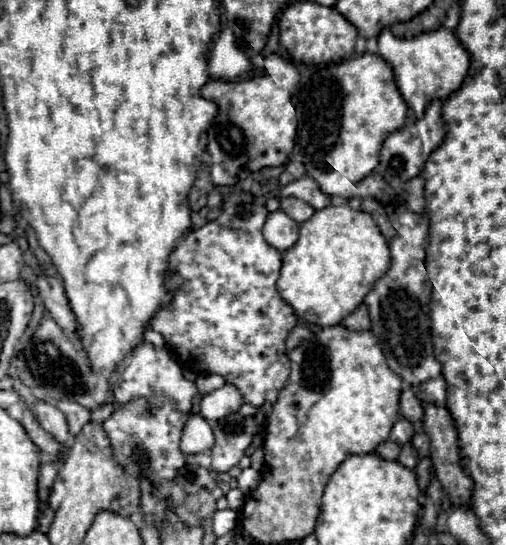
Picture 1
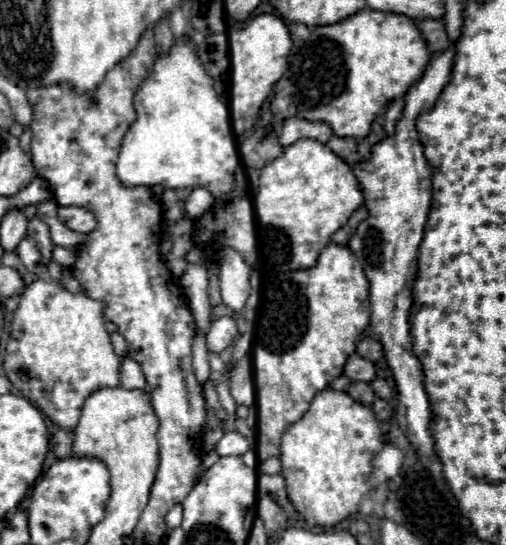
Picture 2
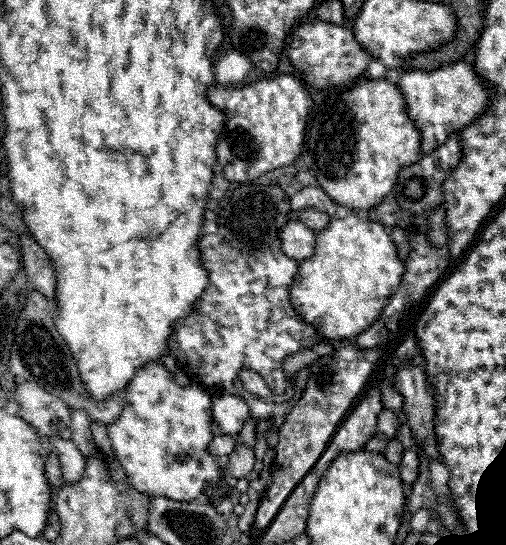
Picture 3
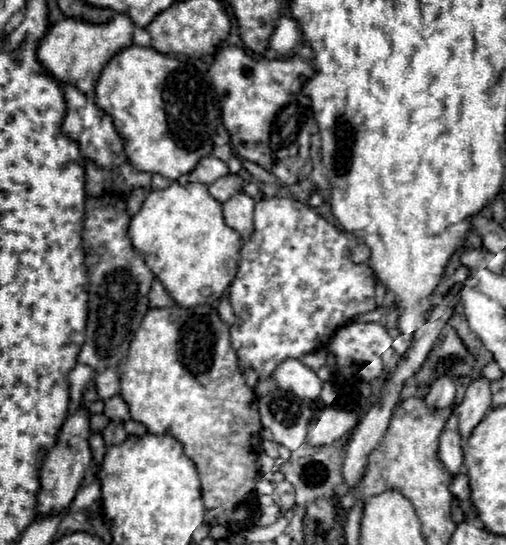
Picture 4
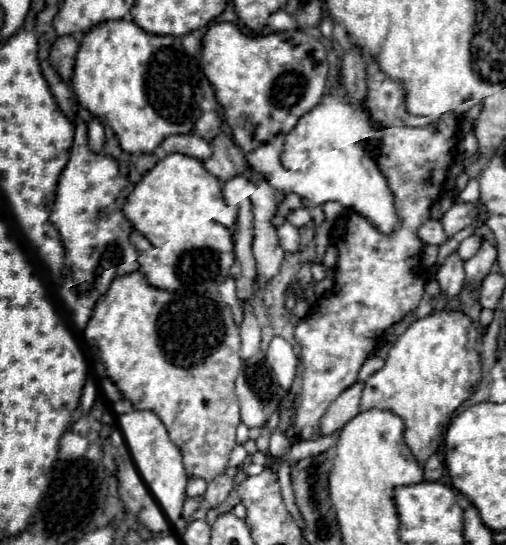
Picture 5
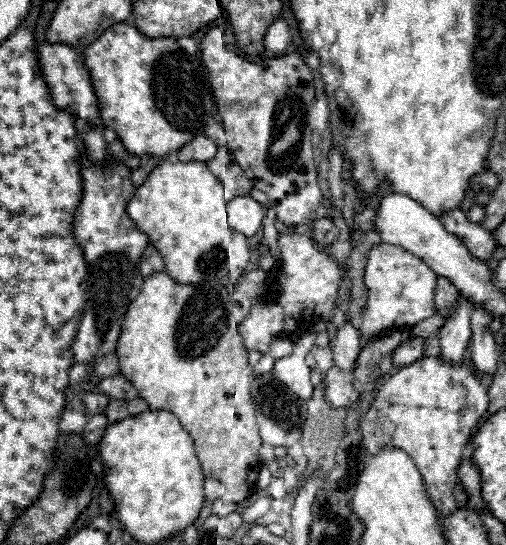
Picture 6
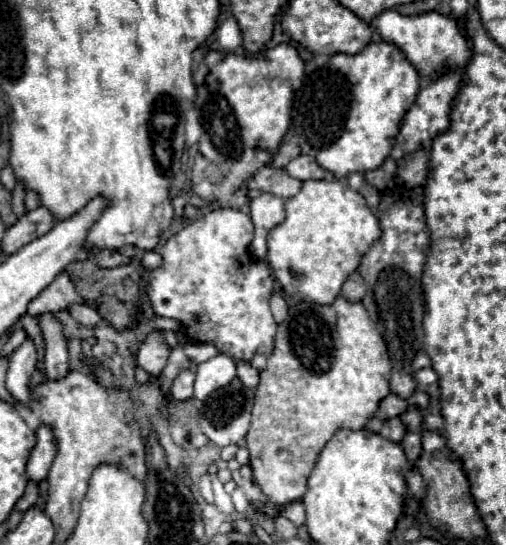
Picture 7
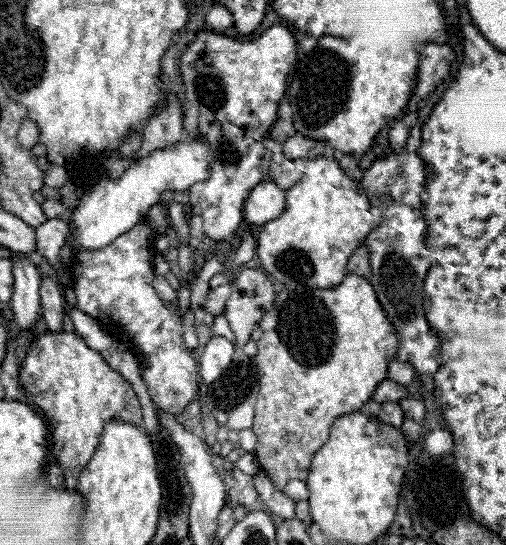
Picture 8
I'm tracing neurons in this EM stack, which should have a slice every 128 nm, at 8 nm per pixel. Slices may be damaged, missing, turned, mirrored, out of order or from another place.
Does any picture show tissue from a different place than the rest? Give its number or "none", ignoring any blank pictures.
none

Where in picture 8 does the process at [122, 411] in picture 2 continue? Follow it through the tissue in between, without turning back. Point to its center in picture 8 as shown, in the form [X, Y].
[122, 488]

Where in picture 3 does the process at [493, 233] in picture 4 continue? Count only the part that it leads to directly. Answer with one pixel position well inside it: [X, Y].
[7, 260]

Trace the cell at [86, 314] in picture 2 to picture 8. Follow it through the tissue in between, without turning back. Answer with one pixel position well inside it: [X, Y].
[73, 386]

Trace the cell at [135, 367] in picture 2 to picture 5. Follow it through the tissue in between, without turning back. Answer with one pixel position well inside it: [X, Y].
[345, 406]

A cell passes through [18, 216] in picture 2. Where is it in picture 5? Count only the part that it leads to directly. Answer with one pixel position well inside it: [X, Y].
[477, 267]

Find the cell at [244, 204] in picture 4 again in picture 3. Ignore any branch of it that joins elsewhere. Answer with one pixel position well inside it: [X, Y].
[298, 241]

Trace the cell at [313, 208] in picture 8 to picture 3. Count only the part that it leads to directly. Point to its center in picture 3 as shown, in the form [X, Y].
[343, 290]

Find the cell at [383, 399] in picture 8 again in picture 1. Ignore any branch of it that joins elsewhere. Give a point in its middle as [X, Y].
[403, 432]

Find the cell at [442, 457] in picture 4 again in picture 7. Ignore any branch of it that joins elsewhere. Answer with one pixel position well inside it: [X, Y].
[41, 460]

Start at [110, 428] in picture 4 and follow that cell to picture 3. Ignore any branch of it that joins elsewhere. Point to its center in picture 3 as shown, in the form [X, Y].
[394, 452]

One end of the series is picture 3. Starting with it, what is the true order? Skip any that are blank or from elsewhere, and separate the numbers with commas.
3, 1, 4, 7, 6, 8, 5, 2

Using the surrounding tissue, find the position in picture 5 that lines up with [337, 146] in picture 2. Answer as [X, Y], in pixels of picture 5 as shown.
[152, 152]

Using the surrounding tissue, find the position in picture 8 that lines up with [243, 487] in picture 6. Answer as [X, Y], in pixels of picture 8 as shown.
[269, 481]

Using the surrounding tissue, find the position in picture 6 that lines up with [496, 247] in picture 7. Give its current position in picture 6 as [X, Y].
[9, 237]

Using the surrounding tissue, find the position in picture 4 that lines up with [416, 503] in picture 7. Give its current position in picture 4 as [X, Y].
[96, 497]

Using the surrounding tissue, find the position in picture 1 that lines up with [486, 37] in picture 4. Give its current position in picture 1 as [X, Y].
[30, 50]

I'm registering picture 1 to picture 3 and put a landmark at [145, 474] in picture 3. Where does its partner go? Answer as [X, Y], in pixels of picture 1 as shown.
[133, 471]

